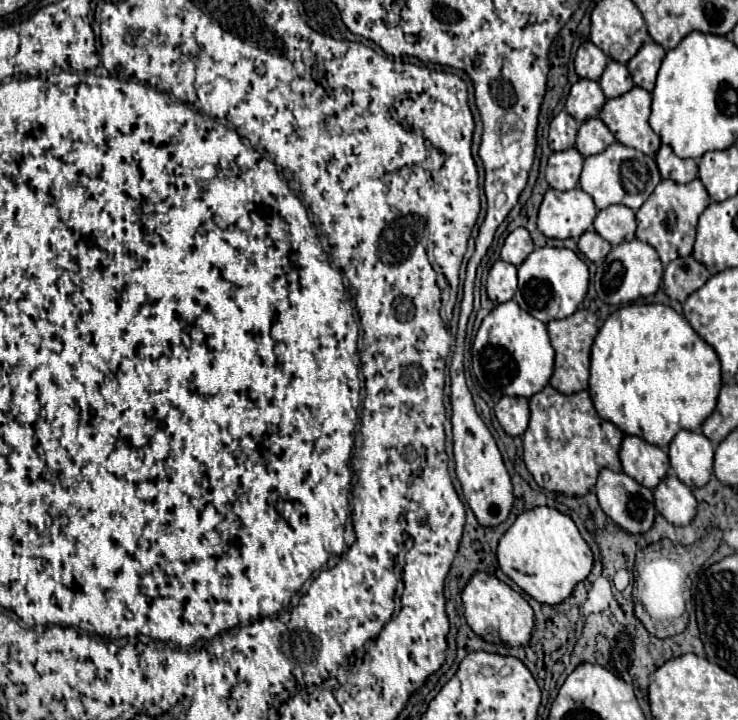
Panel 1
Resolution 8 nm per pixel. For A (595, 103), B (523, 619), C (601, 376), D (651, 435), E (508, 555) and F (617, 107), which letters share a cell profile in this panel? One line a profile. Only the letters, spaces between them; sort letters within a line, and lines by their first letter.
A
B
C D
E
F

